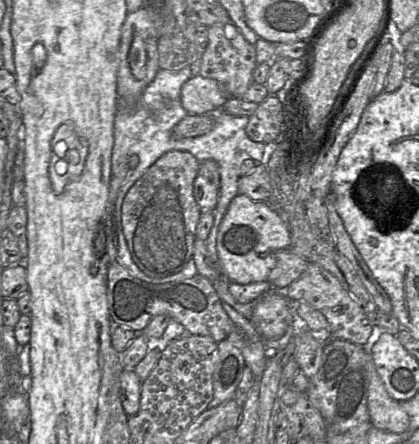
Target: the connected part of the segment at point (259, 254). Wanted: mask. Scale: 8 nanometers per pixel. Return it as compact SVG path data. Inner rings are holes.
M237 194L231 201L217 235L217 252L222 275L231 282L249 284L267 281L275 266L275 253L289 247L289 230L279 214L266 202Z

